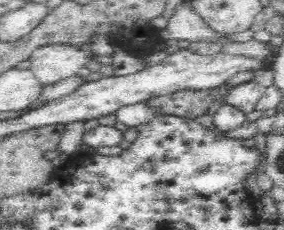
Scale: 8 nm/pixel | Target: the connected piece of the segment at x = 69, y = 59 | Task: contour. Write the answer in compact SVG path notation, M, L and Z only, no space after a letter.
M54 44L39 47L29 57L32 73L43 85L58 83L66 77L76 75L91 54L74 45Z

